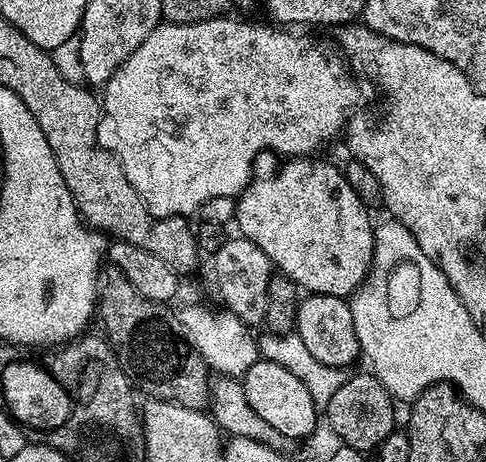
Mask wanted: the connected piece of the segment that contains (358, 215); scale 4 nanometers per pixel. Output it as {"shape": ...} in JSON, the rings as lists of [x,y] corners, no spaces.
{"shape":[[[289,158],[274,176],[254,179],[236,197],[235,225],[242,237],[259,246],[280,275],[291,278],[298,289],[306,293],[345,296],[357,291],[365,282],[373,266],[374,221],[369,221],[370,209],[347,186],[347,178],[340,167],[317,158]]]}

